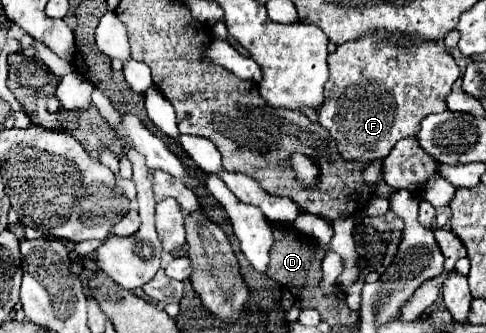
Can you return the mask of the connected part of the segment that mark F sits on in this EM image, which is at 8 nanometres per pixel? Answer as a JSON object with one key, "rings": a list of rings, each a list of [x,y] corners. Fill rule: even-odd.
{"rings":[[[367,34],[357,42],[345,42],[329,54],[329,80],[325,84],[325,104],[319,116],[319,124],[333,136],[337,150],[347,162],[373,162],[383,160],[397,140],[415,136],[425,116],[447,110],[447,96],[453,82],[459,78],[459,66],[443,44],[425,42],[415,48],[389,42],[385,34]]]}

